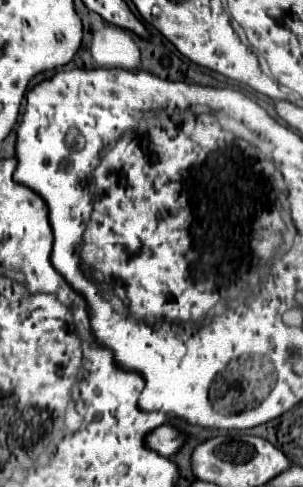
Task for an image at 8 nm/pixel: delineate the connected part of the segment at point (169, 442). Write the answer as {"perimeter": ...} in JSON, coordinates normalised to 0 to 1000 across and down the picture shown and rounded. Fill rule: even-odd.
{"perimeter":[[[541,871],[528,879],[515,879],[502,891],[488,891],[482,912],[515,924],[535,936],[568,936],[581,932],[607,912],[620,908],[620,895],[607,887],[594,887],[587,879]]]}

